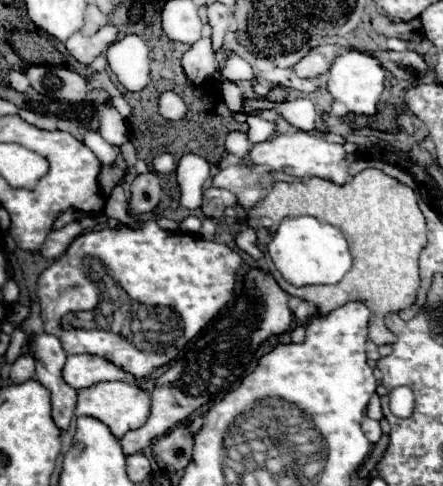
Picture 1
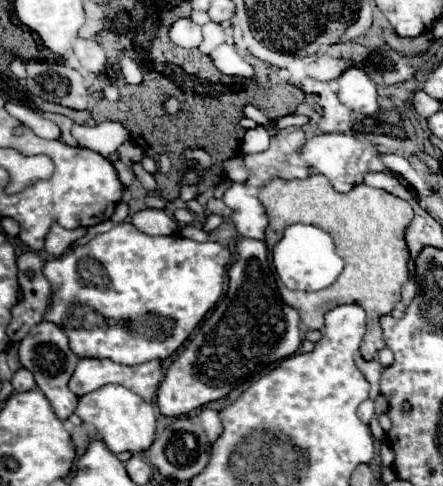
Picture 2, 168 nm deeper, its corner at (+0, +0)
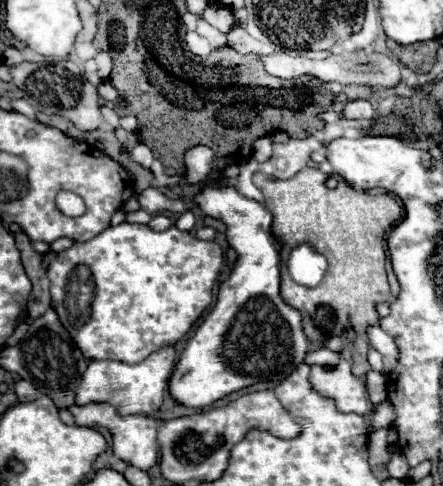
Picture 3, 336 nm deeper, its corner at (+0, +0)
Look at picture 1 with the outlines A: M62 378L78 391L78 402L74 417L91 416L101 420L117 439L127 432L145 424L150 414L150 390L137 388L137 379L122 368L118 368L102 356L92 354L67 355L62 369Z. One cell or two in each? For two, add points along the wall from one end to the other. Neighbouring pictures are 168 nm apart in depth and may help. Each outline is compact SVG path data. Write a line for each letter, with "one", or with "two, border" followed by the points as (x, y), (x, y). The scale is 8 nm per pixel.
A: two, border (134, 383), (121, 379), (105, 379), (77, 390)

